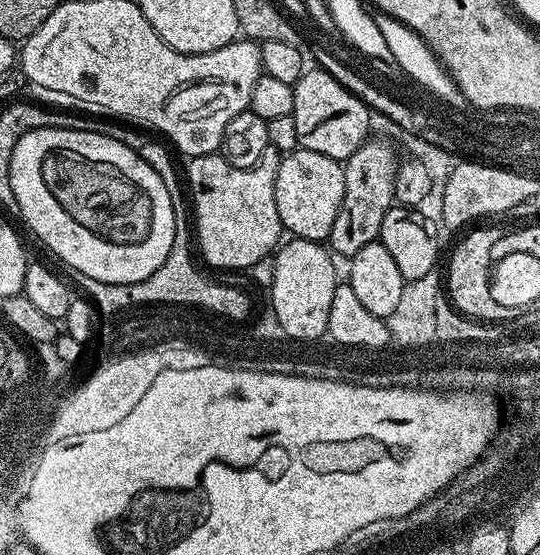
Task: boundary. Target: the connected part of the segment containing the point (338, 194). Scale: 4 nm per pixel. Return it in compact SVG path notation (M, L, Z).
M303 149L281 156L276 173L276 213L293 238L313 243L329 240L340 201L344 201L344 166L339 160Z

